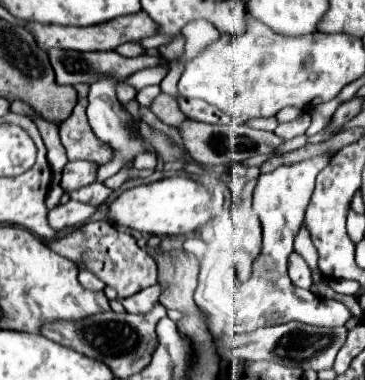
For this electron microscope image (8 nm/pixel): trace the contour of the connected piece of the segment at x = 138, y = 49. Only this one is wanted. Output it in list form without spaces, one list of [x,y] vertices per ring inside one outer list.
[[[127,42],[127,44],[121,44],[121,46],[117,48],[117,52],[119,52],[121,56],[133,58],[133,56],[139,56],[139,54],[143,54],[143,52],[145,52],[145,48],[143,48],[139,42]]]

